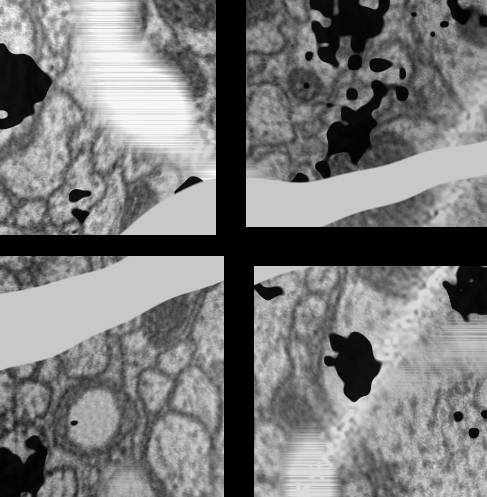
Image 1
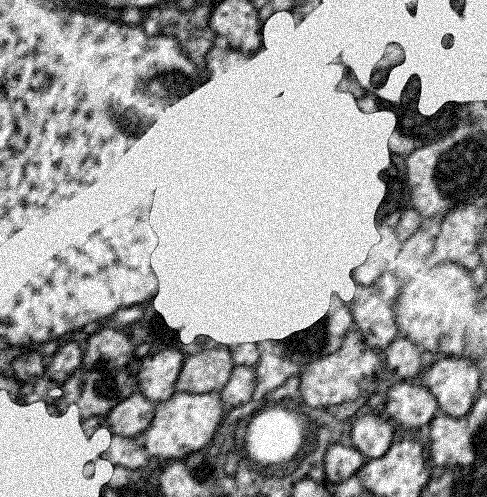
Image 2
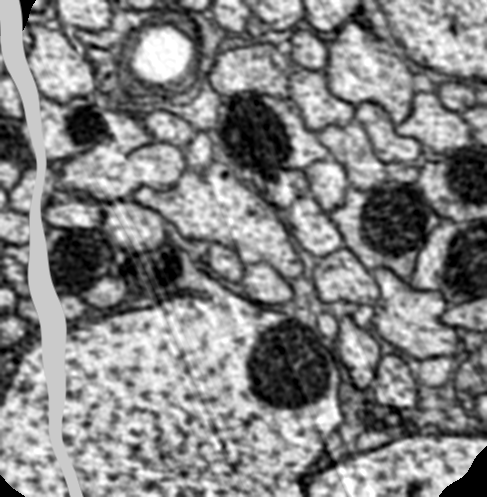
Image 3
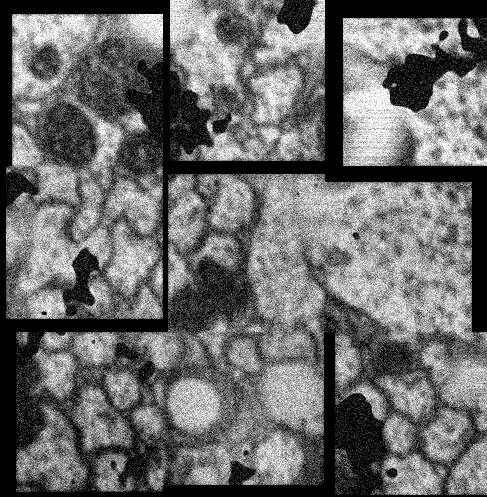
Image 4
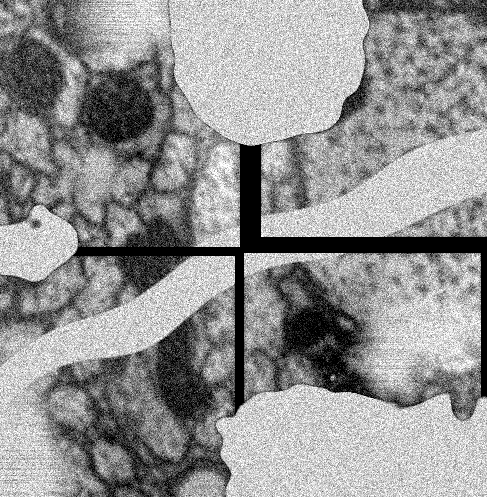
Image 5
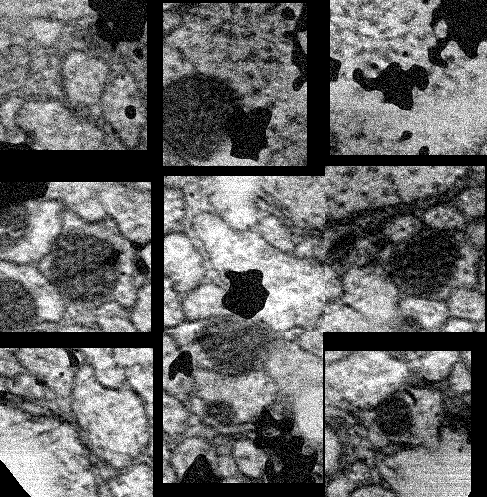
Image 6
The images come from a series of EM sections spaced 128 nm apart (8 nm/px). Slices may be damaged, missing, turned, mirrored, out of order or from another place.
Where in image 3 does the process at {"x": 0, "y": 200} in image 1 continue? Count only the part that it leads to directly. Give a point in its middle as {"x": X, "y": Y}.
{"x": 330, "y": 0}

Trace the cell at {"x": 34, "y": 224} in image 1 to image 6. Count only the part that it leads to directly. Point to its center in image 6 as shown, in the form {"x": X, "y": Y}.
{"x": 172, "y": 416}

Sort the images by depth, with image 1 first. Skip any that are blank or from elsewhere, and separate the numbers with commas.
1, 4, 2, 5, 3, 6

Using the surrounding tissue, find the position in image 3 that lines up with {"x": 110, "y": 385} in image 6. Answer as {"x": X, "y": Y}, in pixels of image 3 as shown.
{"x": 370, "y": 102}

